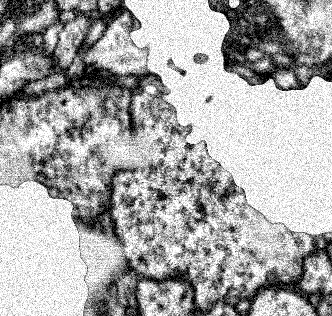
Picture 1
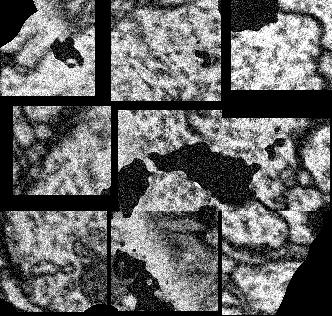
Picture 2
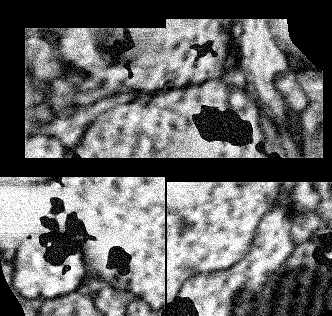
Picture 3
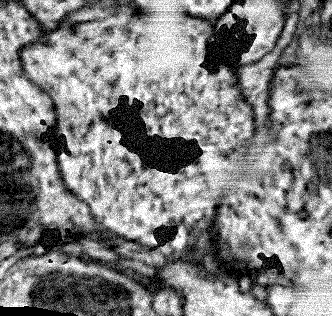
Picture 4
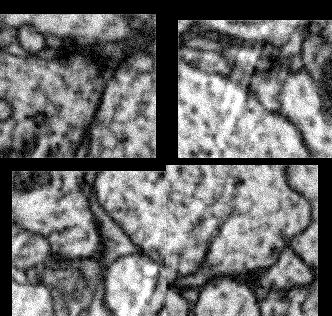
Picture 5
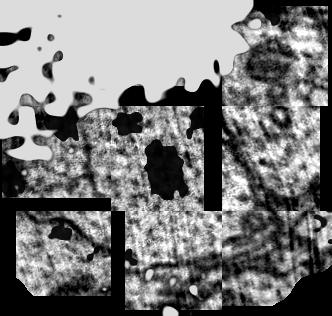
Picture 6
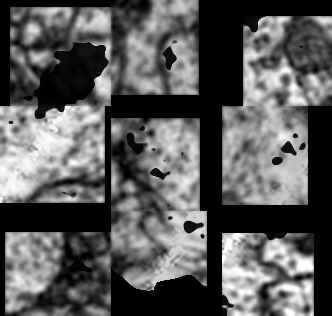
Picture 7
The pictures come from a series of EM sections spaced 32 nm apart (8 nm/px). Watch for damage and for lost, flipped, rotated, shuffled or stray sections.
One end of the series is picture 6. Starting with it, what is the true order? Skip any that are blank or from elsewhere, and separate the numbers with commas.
6, 5, 4, 3, 7, 2, 1

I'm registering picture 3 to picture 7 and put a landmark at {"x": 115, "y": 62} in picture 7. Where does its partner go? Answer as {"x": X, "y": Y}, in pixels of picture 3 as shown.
{"x": 285, "y": 267}

